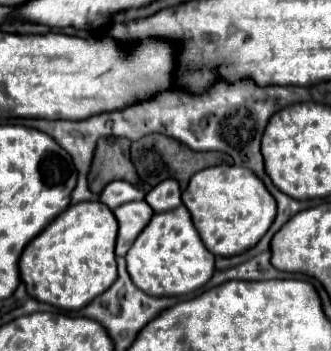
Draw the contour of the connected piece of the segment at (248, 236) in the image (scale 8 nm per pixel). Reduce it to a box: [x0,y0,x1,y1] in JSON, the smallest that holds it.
[183,166,277,256]

